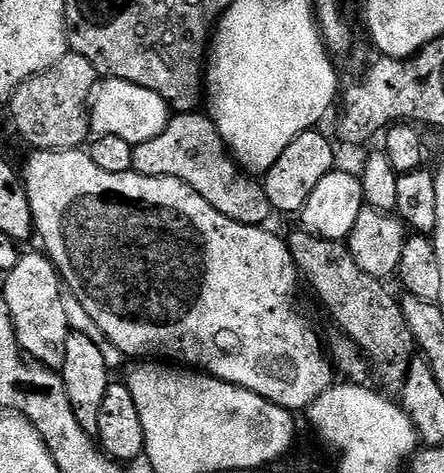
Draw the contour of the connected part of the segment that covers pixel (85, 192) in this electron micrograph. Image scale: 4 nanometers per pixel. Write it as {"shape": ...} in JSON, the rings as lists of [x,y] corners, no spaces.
{"shape":[[[71,148],[61,152],[36,150],[22,167],[24,189],[30,198],[30,210],[36,223],[35,233],[44,242],[43,249],[48,258],[56,265],[66,288],[78,296],[86,311],[97,323],[106,338],[121,351],[125,358],[159,358],[164,362],[175,362],[193,370],[203,370],[207,375],[217,376],[220,380],[230,382],[239,388],[250,390],[278,406],[296,414],[298,410],[307,410],[326,389],[334,383],[334,365],[329,353],[320,345],[320,338],[312,329],[312,324],[300,313],[296,305],[296,287],[302,284],[302,277],[296,267],[294,258],[288,253],[285,237],[275,236],[264,226],[243,224],[218,214],[202,194],[198,194],[186,182],[178,178],[165,176],[143,176],[137,172],[106,174],[88,156],[87,151]]]}

